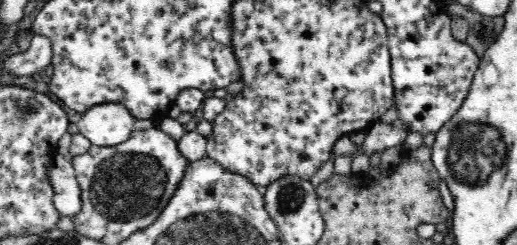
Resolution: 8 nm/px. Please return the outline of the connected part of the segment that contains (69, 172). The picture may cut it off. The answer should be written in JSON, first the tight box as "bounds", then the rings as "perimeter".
{"bounds":[48,157,82,217],"perimeter":[[[54,157],[48,174],[54,184],[53,202],[57,210],[64,217],[76,217],[82,211],[82,188],[76,178],[72,158]]]}

